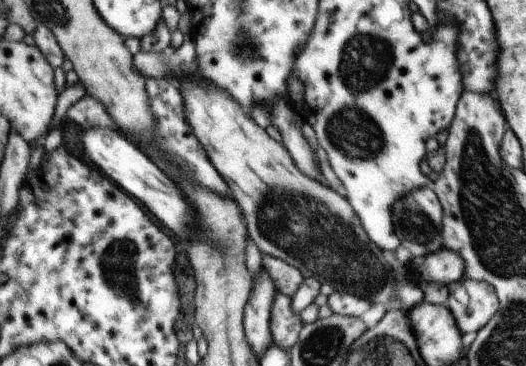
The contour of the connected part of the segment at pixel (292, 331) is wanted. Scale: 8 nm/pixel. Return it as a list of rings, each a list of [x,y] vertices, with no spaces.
[[[277,292],[271,310],[271,336],[273,345],[283,350],[290,350],[296,343],[300,328],[300,318],[290,307],[290,298]]]

